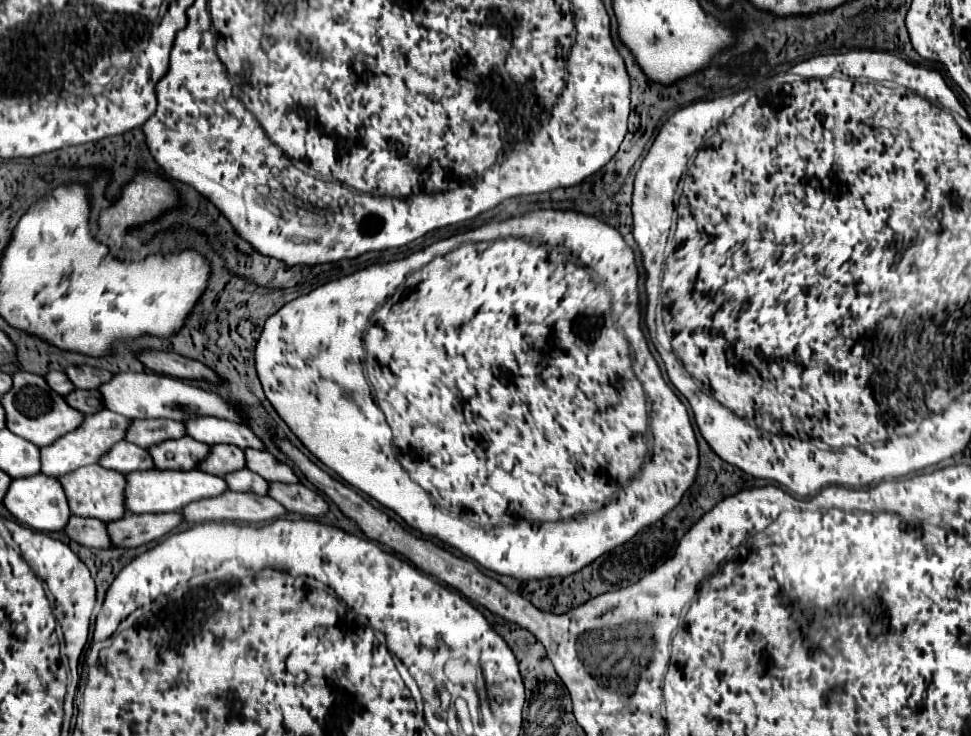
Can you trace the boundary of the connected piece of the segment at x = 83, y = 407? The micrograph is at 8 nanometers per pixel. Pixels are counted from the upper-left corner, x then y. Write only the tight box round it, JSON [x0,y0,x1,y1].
[65,389,105,415]

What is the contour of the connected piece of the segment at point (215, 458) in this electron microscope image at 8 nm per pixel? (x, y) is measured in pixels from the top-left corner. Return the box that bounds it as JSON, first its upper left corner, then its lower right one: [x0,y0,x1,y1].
[199,445,245,475]

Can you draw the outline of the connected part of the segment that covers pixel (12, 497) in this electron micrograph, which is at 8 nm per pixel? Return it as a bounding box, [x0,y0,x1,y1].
[3,473,71,531]

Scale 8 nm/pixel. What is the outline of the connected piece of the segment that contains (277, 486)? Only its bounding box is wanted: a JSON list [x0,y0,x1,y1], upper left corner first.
[269,483,329,515]

